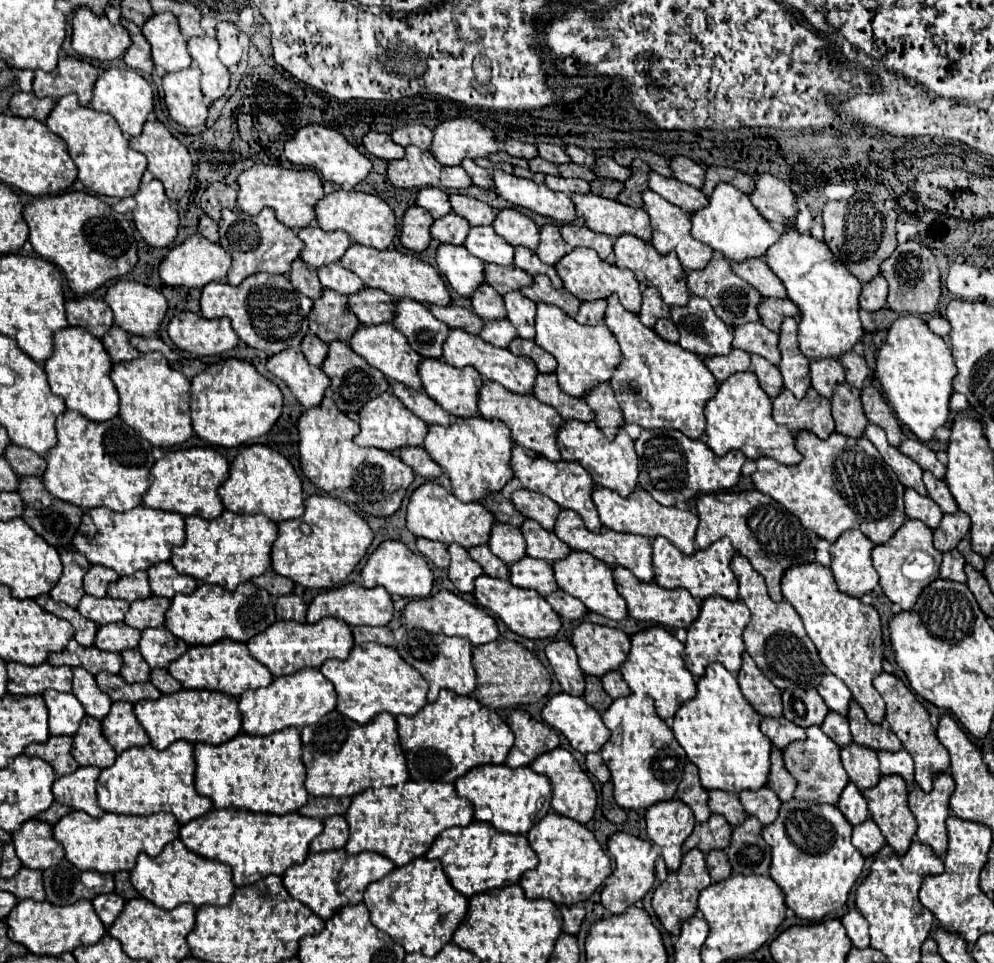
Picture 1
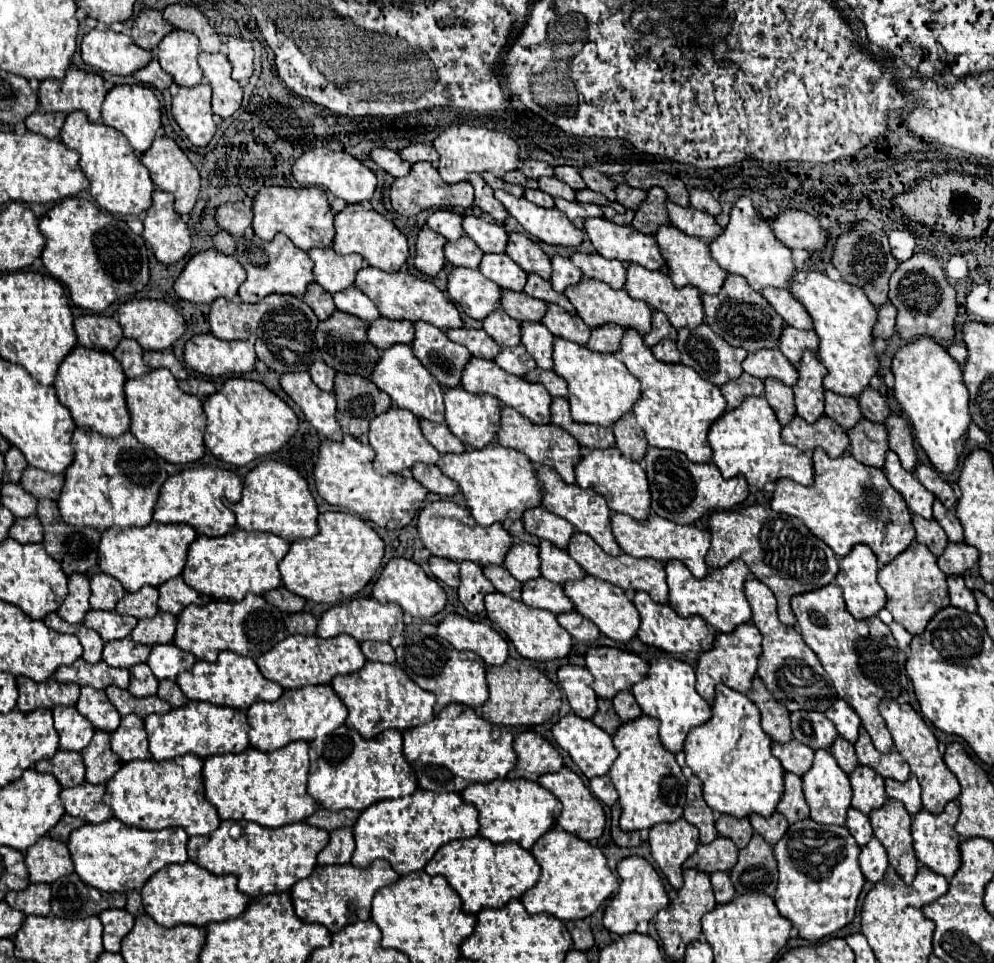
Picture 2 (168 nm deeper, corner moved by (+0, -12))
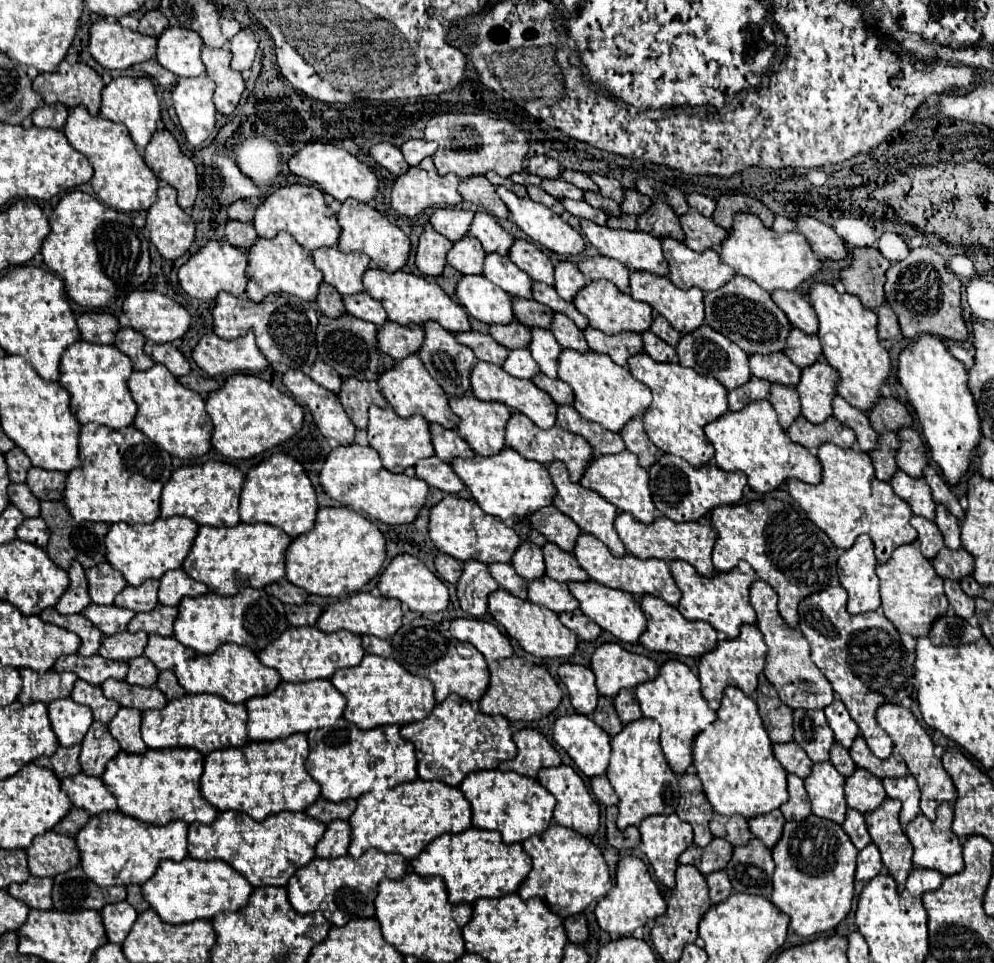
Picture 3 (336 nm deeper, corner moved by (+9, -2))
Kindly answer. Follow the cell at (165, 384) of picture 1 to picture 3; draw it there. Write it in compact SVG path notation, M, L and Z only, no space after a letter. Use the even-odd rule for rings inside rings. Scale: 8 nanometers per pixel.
M155 364L149 370L133 372L127 388L137 404L137 416L133 426L141 430L149 440L167 450L171 456L189 460L203 456L209 448L209 416L205 412L205 400L179 384L179 380L161 364Z

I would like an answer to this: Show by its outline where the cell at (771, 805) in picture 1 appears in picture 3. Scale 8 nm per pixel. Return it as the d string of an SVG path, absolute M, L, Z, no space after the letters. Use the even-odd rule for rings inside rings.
M773 810L771 814L755 816L749 820L749 828L751 828L753 836L759 838L761 842L765 842L765 846L769 846L769 848L773 848L777 838L781 836L783 824L785 824L785 818L783 818L781 810Z

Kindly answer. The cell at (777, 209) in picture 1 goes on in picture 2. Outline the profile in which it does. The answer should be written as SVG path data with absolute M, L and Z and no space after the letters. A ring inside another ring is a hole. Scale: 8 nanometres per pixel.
M784 210L774 222L772 230L788 248L802 248L808 252L824 252L828 234L820 222L802 210Z

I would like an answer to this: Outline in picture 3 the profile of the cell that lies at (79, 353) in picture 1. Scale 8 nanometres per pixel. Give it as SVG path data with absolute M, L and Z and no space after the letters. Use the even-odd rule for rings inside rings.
M77 340L63 352L59 370L61 370L59 384L71 394L71 404L69 404L71 414L81 424L95 422L111 430L121 430L133 424L137 406L127 390L127 380L129 380L129 374L133 372L133 364L115 346Z

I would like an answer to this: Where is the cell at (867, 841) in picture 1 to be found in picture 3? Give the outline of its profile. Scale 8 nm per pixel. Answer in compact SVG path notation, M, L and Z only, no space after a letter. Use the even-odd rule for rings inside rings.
M871 842L857 856L857 872L855 872L855 878L857 880L863 880L863 882L869 882L871 878L877 876L877 872L881 872L881 868L883 868L883 862L881 862L879 848Z

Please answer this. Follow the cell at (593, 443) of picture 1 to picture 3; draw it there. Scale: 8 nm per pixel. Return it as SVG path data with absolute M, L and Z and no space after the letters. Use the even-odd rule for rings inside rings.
M619 452L619 454L603 454L603 456L593 456L591 462L585 468L583 478L579 480L581 486L597 492L611 504L615 504L621 512L633 514L637 520L649 524L655 518L655 506L651 500L649 492L649 474L645 468L637 464L637 456L631 452Z

